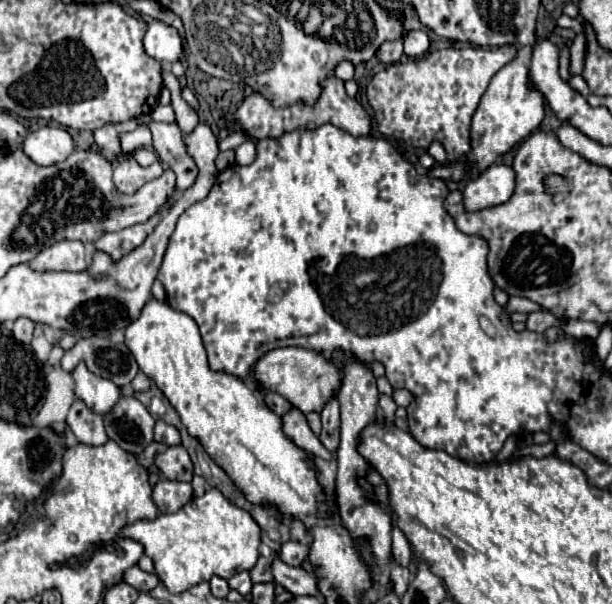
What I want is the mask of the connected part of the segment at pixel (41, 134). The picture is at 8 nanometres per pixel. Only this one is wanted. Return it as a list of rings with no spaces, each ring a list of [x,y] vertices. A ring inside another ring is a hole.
[[[43,127],[29,133],[21,149],[37,165],[55,165],[67,159],[75,151],[75,145],[63,127]]]

